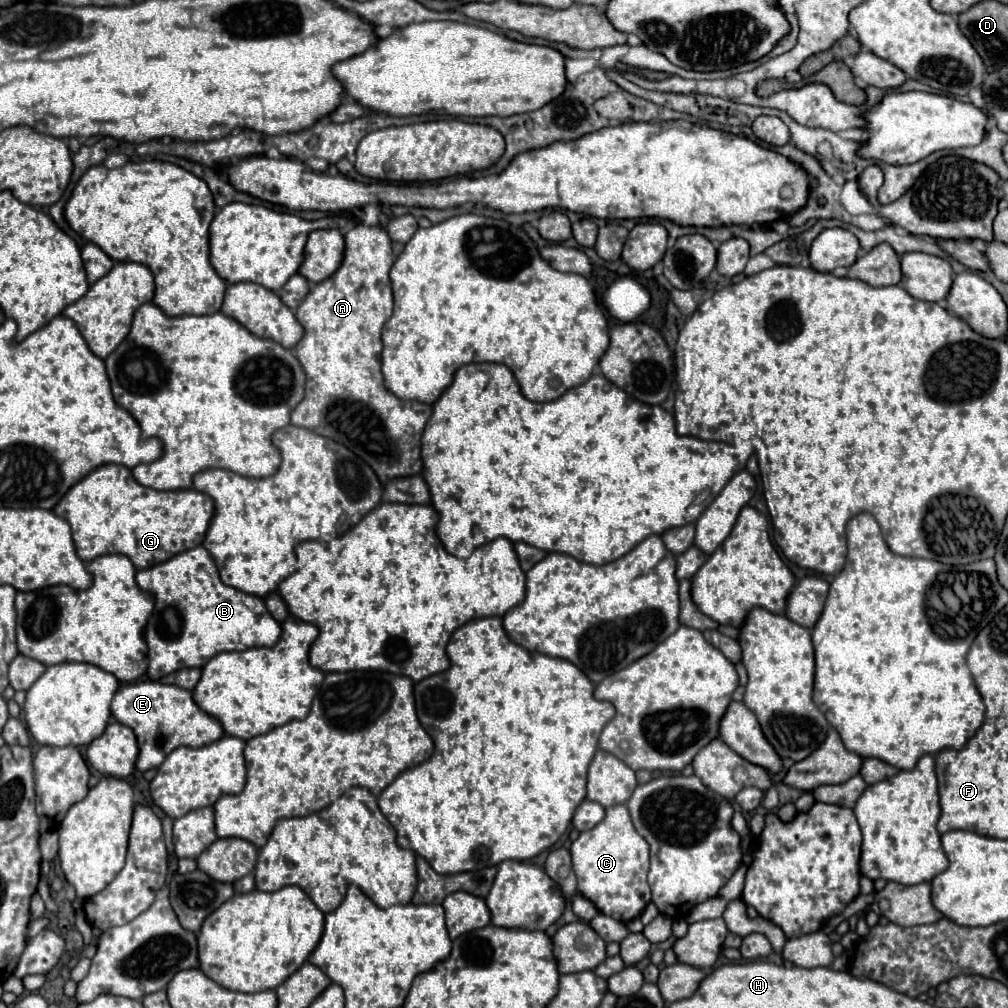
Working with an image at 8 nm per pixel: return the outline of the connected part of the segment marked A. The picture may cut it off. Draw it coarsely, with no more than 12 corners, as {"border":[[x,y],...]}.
{"border":[[379,226],[295,312],[291,424],[381,484],[421,474],[431,404],[383,384],[393,250]]}

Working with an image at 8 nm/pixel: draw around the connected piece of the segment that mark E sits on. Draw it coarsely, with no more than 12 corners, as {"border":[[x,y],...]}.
{"border":[[153,680],[123,684],[117,722],[133,728],[137,770],[179,746],[223,738],[193,692]]}

